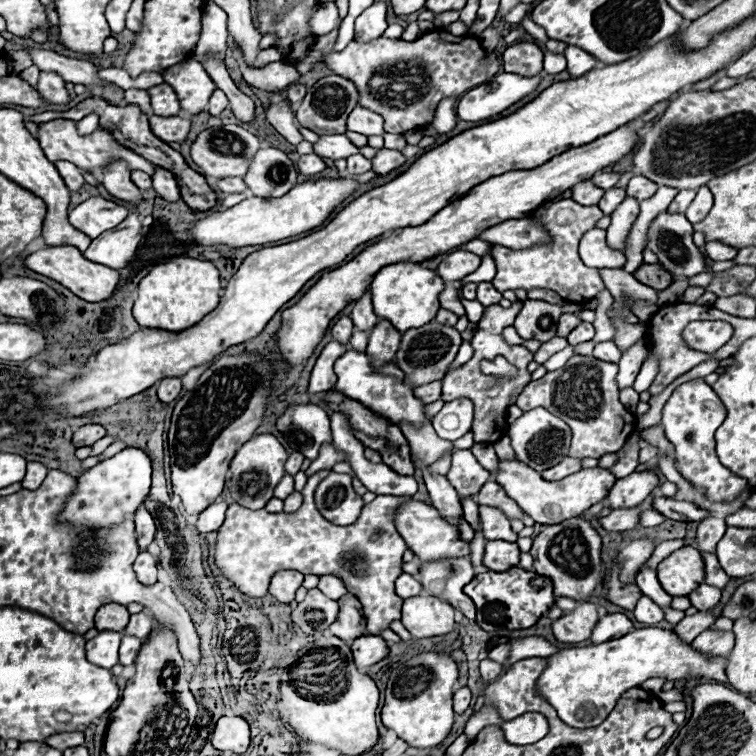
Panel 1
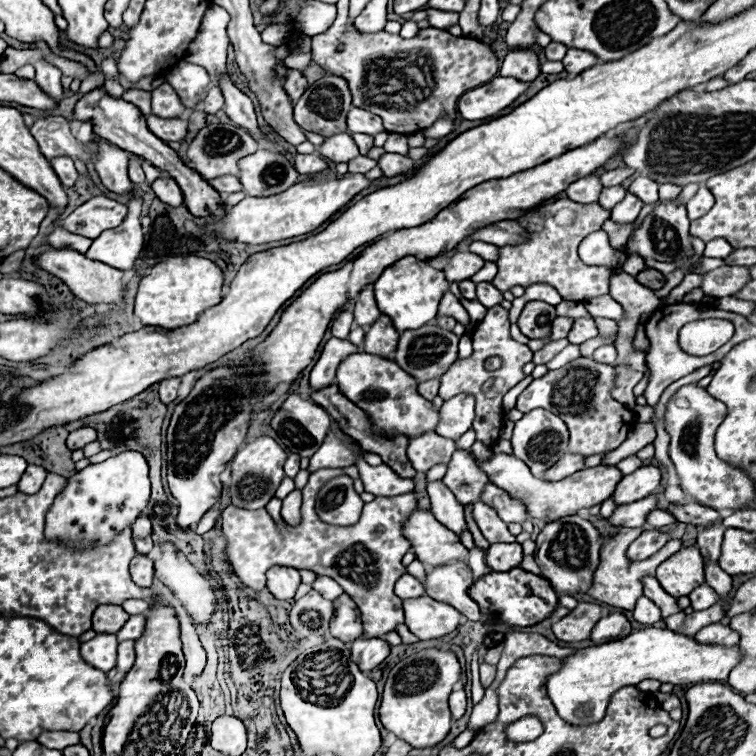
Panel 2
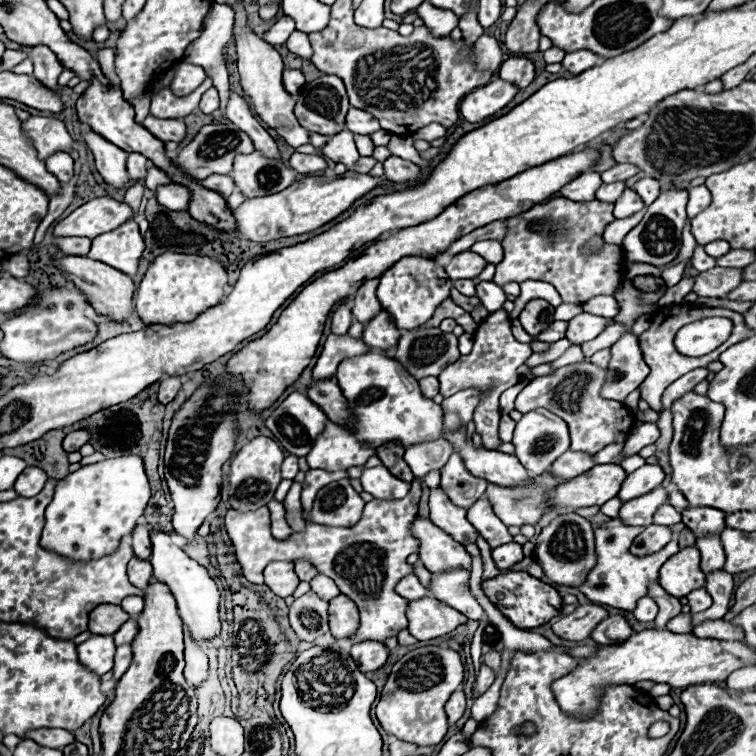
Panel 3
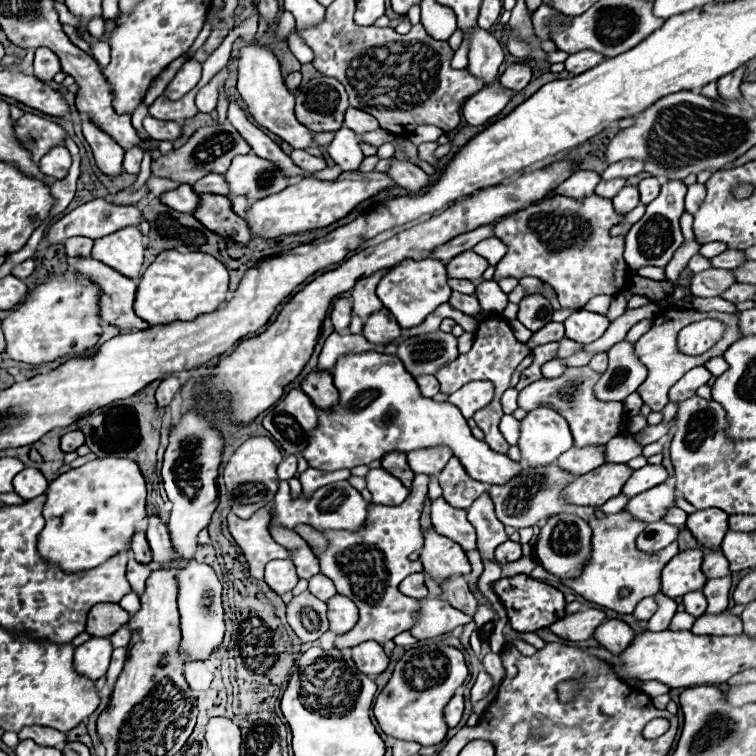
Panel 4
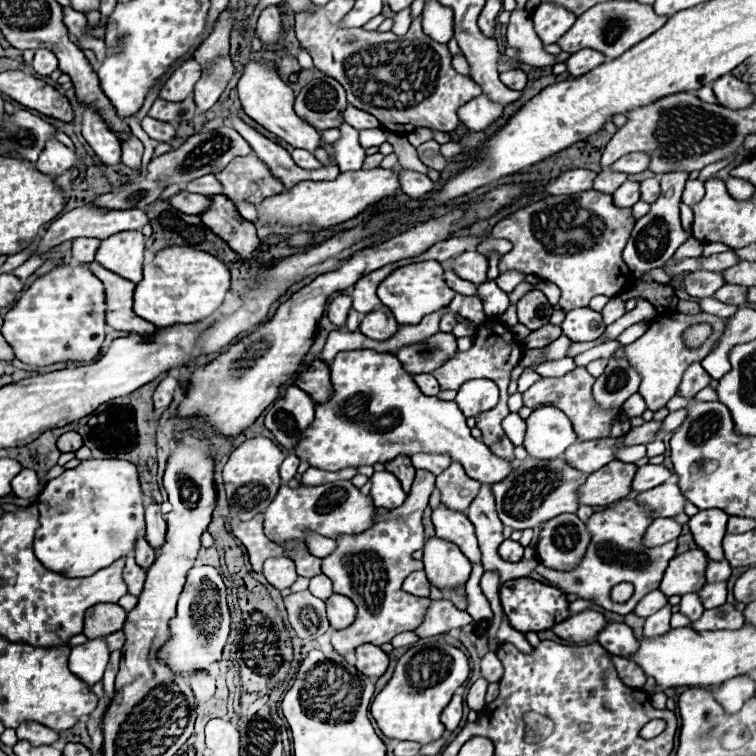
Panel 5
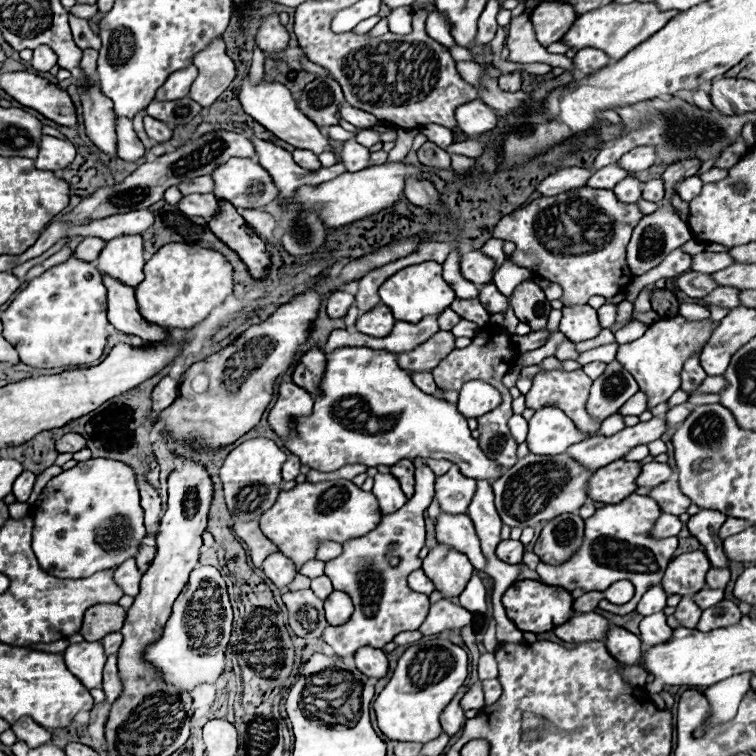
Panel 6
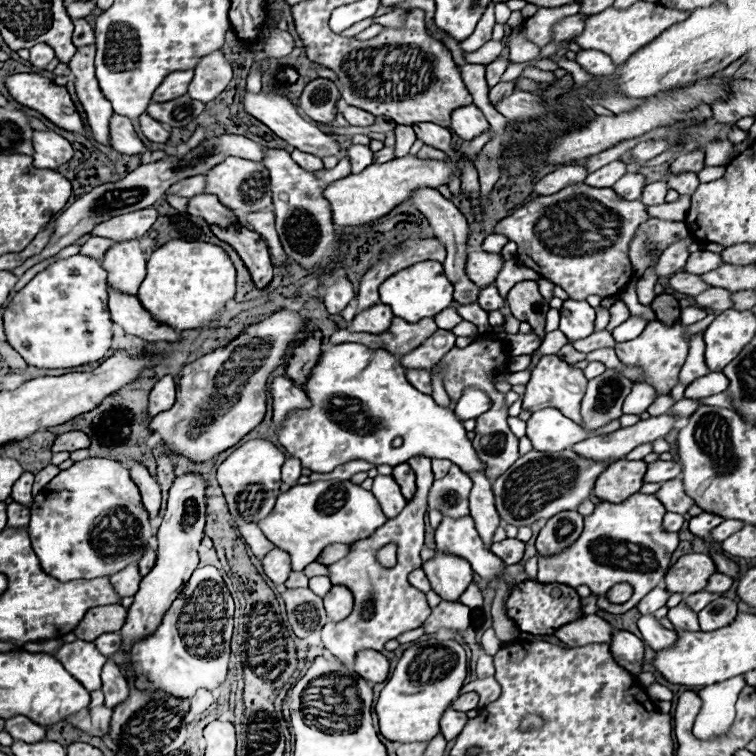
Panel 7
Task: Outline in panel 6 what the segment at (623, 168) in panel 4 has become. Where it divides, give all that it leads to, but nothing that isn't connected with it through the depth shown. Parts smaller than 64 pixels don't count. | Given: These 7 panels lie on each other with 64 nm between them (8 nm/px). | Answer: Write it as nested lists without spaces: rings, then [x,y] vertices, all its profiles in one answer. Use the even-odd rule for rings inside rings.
[[[640,148],[638,150],[630,150],[628,154],[624,154],[620,160],[618,160],[618,166],[628,170],[628,172],[640,172],[640,170],[646,170],[650,168],[652,164],[656,162],[656,154],[654,154],[654,148]]]

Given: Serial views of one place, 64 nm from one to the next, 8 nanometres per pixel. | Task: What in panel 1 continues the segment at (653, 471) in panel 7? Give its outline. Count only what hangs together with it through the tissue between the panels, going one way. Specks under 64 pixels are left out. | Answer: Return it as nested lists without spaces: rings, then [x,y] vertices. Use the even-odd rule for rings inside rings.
[[[634,472],[626,478],[614,482],[606,496],[606,506],[610,510],[618,508],[634,508],[646,500],[646,496],[658,486],[658,478],[654,472]]]

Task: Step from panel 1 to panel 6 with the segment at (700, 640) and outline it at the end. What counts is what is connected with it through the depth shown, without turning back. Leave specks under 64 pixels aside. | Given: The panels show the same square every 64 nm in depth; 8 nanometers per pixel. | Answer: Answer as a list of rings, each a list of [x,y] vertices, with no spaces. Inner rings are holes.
[[[722,600],[722,602],[718,602],[718,606],[712,606],[710,610],[702,612],[702,618],[698,620],[696,628],[702,632],[726,628],[726,626],[738,624],[740,618],[742,618],[742,612],[738,610],[738,606],[730,600]]]

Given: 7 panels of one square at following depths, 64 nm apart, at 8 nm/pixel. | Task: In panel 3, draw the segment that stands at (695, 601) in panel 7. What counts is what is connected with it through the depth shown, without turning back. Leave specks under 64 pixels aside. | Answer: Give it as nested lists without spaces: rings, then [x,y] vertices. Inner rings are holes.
[[[716,570],[710,572],[706,576],[706,590],[710,592],[714,604],[704,610],[704,612],[696,612],[692,614],[692,626],[702,624],[706,620],[720,620],[724,618],[724,614],[728,612],[728,602],[730,602],[730,594],[732,594],[732,576],[724,570]]]

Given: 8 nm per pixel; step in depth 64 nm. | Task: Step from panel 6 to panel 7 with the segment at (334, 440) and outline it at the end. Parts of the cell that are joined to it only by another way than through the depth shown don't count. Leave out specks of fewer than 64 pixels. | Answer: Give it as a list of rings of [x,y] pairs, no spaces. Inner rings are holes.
[[[362,344],[326,346],[322,350],[318,366],[314,368],[314,374],[310,376],[310,382],[304,388],[312,402],[310,410],[294,410],[294,414],[286,418],[286,424],[282,424],[282,428],[276,432],[278,442],[286,448],[286,452],[294,454],[294,458],[300,458],[302,466],[310,468],[312,472],[326,474],[332,472],[336,466],[352,460],[366,460],[374,466],[396,466],[414,456],[446,458],[460,466],[460,470],[466,474],[486,470],[486,464],[478,458],[478,452],[474,450],[472,440],[468,440],[466,428],[454,414],[454,410],[450,410],[448,406],[438,406],[430,398],[430,394],[426,396],[418,392],[406,380],[406,370],[400,366],[400,360],[386,350],[370,350]],[[396,436],[404,438],[404,444],[400,448],[392,446]]]

